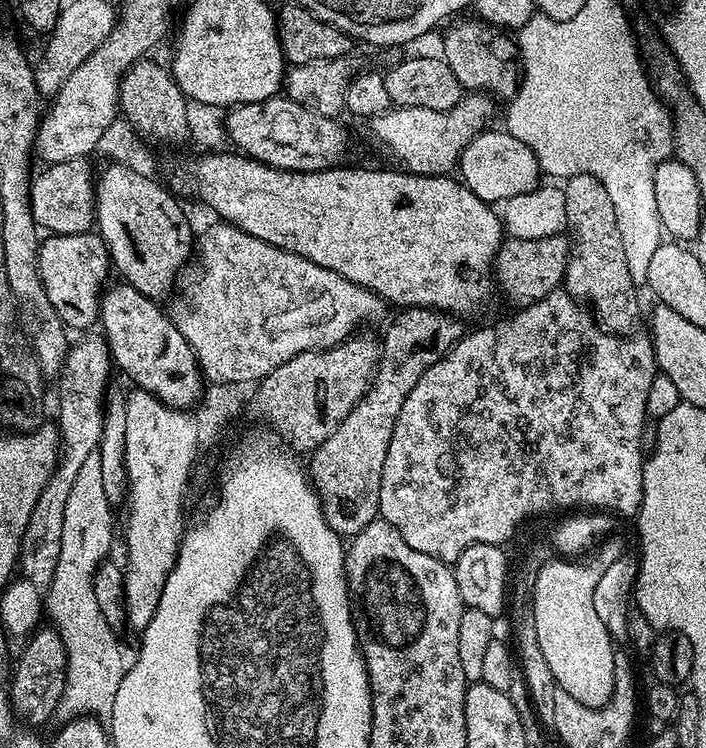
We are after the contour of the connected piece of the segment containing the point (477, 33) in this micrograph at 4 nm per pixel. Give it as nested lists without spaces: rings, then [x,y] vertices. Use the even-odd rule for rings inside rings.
[[[479,18],[464,20],[456,24],[444,36],[444,52],[442,58],[454,70],[461,89],[464,90],[488,90],[491,84],[500,84],[504,92],[513,91],[512,84],[504,80],[508,67],[518,60],[518,44],[512,40],[507,31],[495,28],[493,24],[485,24]],[[504,80],[504,81],[503,81]],[[512,88],[512,89],[511,89]]]

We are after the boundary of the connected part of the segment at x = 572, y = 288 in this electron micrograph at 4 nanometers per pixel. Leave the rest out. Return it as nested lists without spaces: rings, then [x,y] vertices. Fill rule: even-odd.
[[[588,172],[567,177],[562,189],[573,250],[565,272],[565,291],[582,302],[593,302],[593,309],[598,316],[600,314],[599,319],[607,331],[615,335],[629,335],[638,314],[638,304],[632,297],[636,282],[626,264],[626,252],[610,196],[601,180]]]

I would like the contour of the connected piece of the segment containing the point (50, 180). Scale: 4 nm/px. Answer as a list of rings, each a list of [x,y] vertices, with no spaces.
[[[84,158],[47,165],[31,177],[28,194],[32,203],[32,217],[41,229],[49,228],[49,233],[69,236],[89,231],[96,215],[96,185],[94,172]]]

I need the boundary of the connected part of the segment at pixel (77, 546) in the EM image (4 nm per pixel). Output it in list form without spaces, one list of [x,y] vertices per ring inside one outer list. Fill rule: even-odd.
[[[95,452],[80,466],[78,476],[67,495],[62,510],[61,549],[58,550],[57,565],[54,566],[51,583],[46,588],[46,616],[52,619],[51,627],[60,637],[64,647],[63,687],[58,704],[68,718],[111,717],[114,698],[126,671],[126,660],[124,664],[123,658],[120,657],[120,646],[116,642],[117,633],[108,625],[106,618],[102,618],[102,610],[98,610],[98,598],[94,596],[92,581],[97,567],[105,563],[107,556],[104,555],[112,548],[112,508],[108,505],[108,488],[104,485],[104,479],[106,473],[101,465],[99,453]]]

